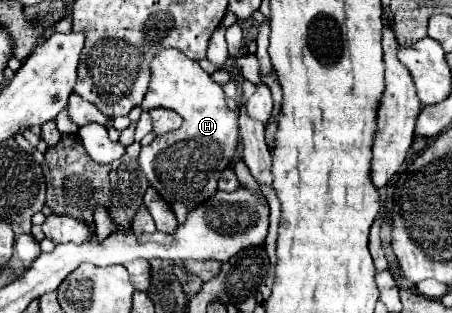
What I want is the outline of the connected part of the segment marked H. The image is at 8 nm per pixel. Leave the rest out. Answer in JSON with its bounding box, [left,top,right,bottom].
[138,48,238,222]

